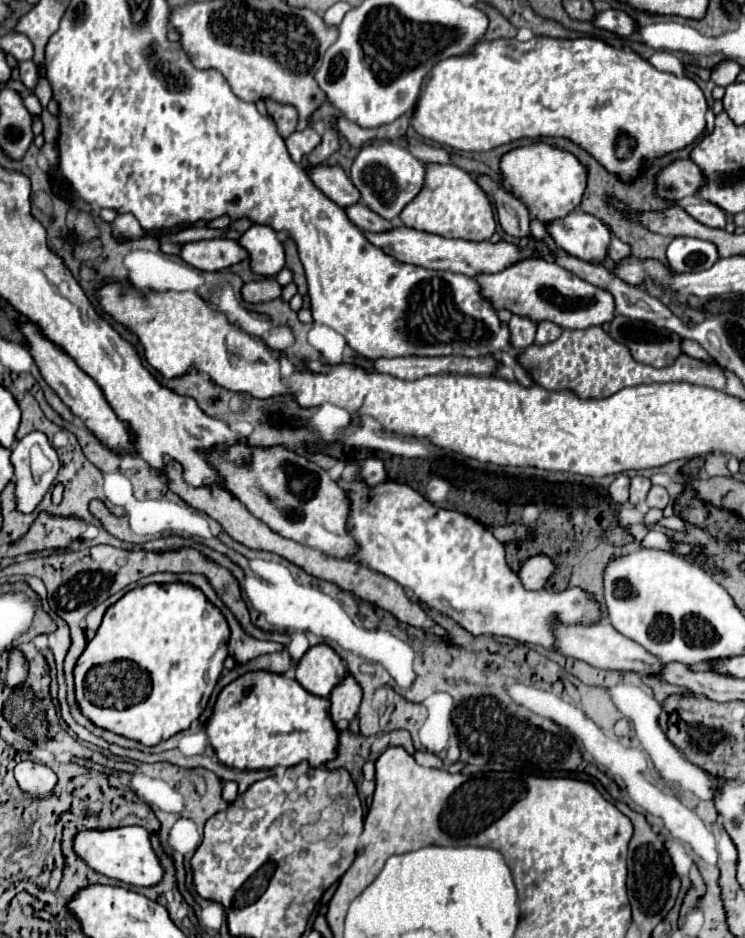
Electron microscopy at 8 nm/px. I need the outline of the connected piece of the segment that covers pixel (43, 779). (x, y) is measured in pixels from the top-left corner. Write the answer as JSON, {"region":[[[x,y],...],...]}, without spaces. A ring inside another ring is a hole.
{"region":[[[19,762],[15,766],[15,778],[21,786],[21,790],[29,792],[31,796],[45,798],[51,794],[53,786],[57,784],[57,776],[51,768],[37,764],[37,762]]]}

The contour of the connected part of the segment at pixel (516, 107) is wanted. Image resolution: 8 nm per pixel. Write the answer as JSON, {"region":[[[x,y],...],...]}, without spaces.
{"region":[[[535,36],[527,42],[519,42],[517,38],[497,38],[497,40],[483,40],[477,42],[467,54],[461,56],[451,56],[445,58],[441,62],[437,62],[429,74],[427,74],[427,82],[423,86],[423,92],[417,100],[417,106],[409,118],[409,126],[421,134],[423,138],[435,140],[439,144],[447,144],[455,150],[465,150],[465,152],[483,152],[483,150],[491,150],[509,142],[515,142],[519,138],[569,138],[571,142],[579,144],[581,148],[585,148],[595,160],[601,160],[601,164],[605,164],[605,168],[609,168],[609,172],[617,172],[617,176],[625,176],[625,180],[635,178],[637,172],[643,166],[643,160],[651,160],[657,158],[661,154],[685,148],[687,144],[691,144],[697,136],[703,134],[705,130],[705,112],[707,112],[707,100],[701,92],[701,88],[695,84],[695,80],[687,78],[687,76],[675,76],[669,72],[659,72],[655,70],[647,60],[643,60],[639,54],[631,52],[631,50],[623,50],[623,48],[615,48],[605,44],[603,40],[597,38],[575,38],[575,40],[561,40],[561,38],[549,38],[549,36]]]}

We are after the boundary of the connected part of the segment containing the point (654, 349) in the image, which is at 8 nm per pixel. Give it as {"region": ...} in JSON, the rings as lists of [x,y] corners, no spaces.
{"region":[[[617,314],[611,322],[609,336],[625,346],[629,346],[631,356],[653,368],[667,368],[683,354],[683,338],[667,328],[657,328],[643,320],[631,320]]]}

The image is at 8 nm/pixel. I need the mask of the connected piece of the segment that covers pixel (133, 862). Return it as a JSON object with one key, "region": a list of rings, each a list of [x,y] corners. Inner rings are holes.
{"region":[[[125,826],[117,830],[85,830],[75,836],[73,848],[77,856],[85,860],[87,866],[129,886],[155,886],[165,874],[151,846],[149,832],[141,826]]]}

